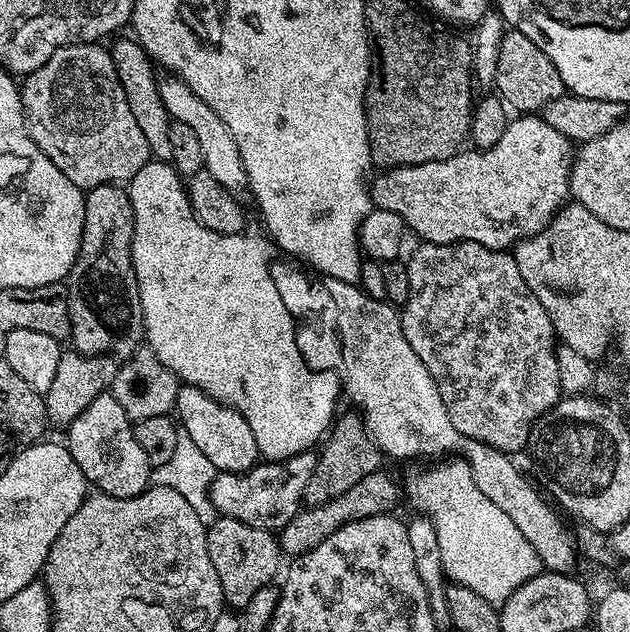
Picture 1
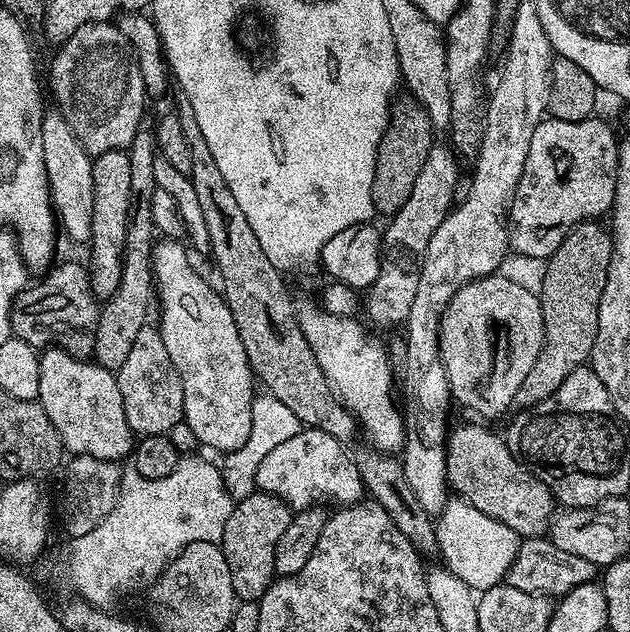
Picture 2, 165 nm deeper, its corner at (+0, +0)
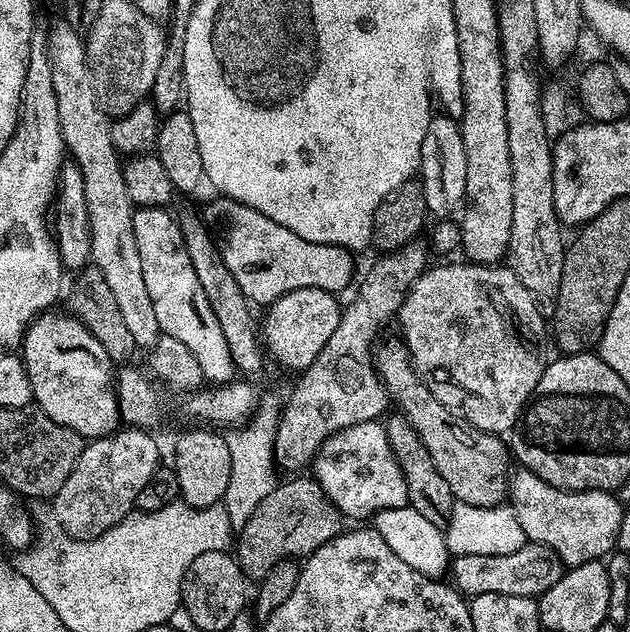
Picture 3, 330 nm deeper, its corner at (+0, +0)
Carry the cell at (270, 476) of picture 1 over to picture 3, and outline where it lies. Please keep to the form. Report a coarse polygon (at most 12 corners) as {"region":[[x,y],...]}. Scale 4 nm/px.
{"region":[[379,419],[326,438],[310,472],[344,518],[408,504]]}

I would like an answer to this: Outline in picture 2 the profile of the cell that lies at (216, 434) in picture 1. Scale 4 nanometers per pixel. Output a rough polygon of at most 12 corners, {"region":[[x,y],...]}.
{"region":[[176,238],[152,249],[158,331],[184,423],[227,454],[250,437],[252,367]]}

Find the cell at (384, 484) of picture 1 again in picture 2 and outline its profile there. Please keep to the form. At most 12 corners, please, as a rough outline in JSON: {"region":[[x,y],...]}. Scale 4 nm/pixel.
{"region":[[576,225],[545,263],[543,348],[514,396],[545,401],[589,361],[612,250]]}

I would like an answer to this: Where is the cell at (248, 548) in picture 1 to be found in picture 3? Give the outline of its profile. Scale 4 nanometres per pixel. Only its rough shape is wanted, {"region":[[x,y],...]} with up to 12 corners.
{"region":[[311,475],[277,483],[239,529],[249,581],[341,535]]}

